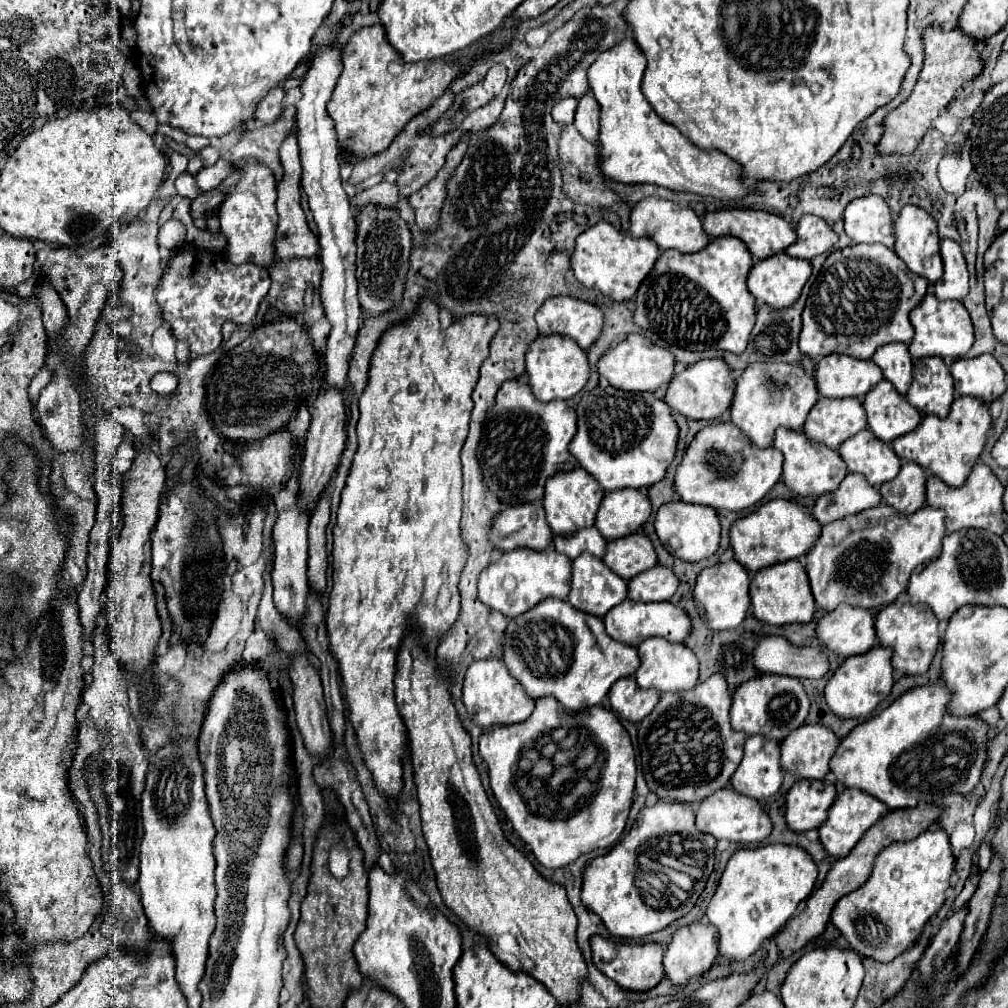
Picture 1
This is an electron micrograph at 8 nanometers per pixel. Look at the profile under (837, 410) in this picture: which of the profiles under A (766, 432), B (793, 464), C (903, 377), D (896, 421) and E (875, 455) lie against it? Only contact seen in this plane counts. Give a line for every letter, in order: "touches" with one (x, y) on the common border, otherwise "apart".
A: touches (808, 413)
B: touches (817, 442)
C: apart
D: touches (864, 412)
E: touches (851, 436)

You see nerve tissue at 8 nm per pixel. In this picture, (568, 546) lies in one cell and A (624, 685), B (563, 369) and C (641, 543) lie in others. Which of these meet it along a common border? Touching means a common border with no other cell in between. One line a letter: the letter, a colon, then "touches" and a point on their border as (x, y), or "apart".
A: apart
B: apart
C: touches (605, 550)

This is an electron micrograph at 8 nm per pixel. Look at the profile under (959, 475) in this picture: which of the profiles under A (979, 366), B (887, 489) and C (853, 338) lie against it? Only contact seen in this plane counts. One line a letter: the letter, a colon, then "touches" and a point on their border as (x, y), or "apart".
A: touches (975, 398)
B: touches (917, 464)
C: apart

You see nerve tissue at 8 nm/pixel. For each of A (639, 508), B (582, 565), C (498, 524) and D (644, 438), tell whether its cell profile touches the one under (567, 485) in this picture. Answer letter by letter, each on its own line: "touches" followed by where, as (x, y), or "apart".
A: touches (598, 508)
B: apart
C: touches (546, 519)
D: touches (592, 476)

